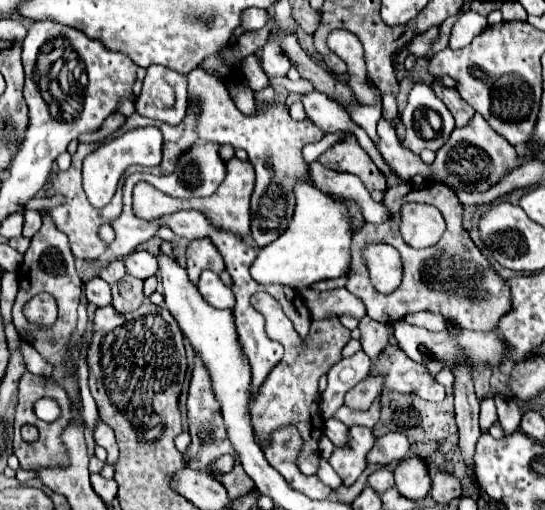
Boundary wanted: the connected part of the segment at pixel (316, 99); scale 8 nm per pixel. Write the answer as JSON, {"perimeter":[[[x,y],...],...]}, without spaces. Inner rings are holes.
{"perimeter":[[[316,90],[304,94],[302,104],[304,104],[304,110],[306,110],[306,118],[310,118],[320,130],[324,130],[324,132],[338,132],[338,130],[342,130],[342,132],[354,134],[358,138],[360,146],[374,158],[374,164],[382,172],[392,174],[388,164],[382,160],[378,148],[370,140],[370,136],[356,122],[352,122],[352,118],[348,116],[348,112],[340,104],[332,102],[330,98],[326,98],[324,94],[320,94]]]}

